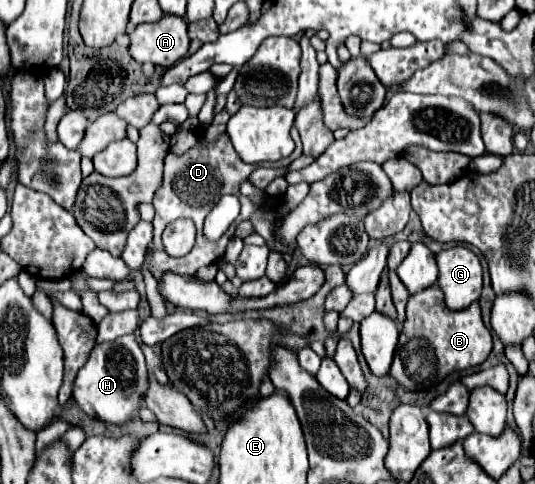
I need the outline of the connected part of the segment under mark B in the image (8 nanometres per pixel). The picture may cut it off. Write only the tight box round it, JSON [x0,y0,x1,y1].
[390,286,492,390]

